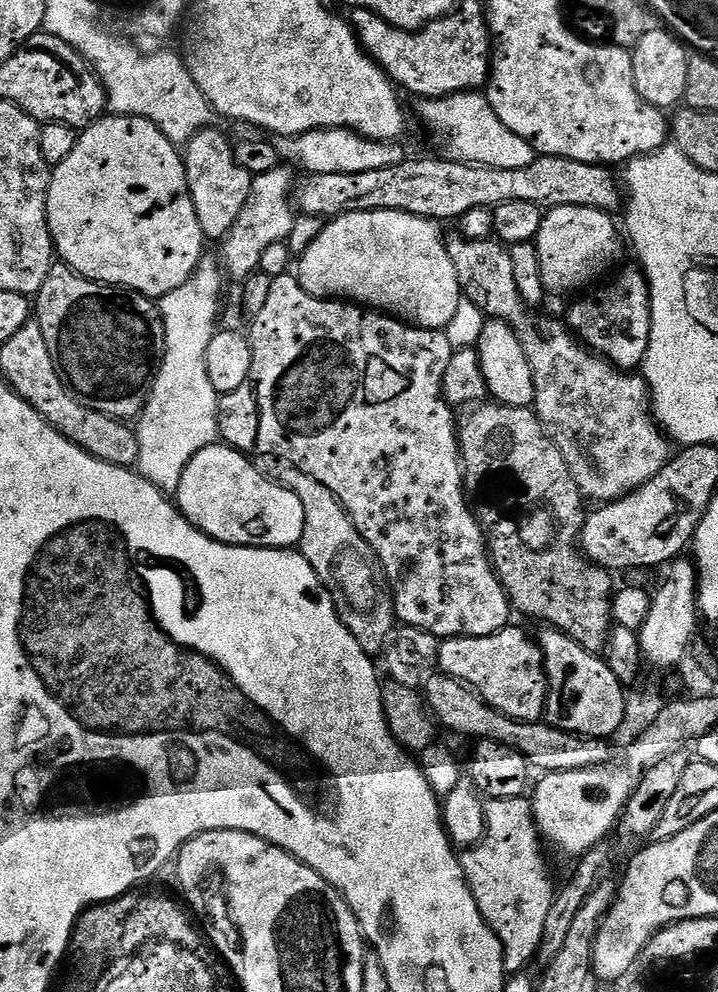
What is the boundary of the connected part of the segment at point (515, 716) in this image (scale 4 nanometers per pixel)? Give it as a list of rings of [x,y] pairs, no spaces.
[[[509,626],[489,636],[453,636],[440,645],[439,671],[459,680],[494,710],[512,720],[536,722],[545,715],[548,703],[548,675],[544,672],[544,653],[539,643],[520,628]]]

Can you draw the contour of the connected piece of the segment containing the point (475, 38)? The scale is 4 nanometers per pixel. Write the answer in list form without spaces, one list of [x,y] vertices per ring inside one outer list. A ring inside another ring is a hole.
[[[476,4],[462,8],[459,9],[460,16],[449,14],[415,32],[394,27],[368,8],[351,9],[350,23],[360,47],[376,61],[393,85],[413,92],[416,98],[439,98],[453,96],[456,92],[480,90],[488,83],[490,33],[485,9]]]

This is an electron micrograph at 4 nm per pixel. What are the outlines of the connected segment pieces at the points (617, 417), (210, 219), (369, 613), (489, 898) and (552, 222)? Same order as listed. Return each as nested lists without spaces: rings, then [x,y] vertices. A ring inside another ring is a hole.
[[[454,234],[447,237],[446,243],[456,267],[461,293],[467,299],[469,296],[485,312],[485,317],[502,320],[516,331],[516,337],[526,354],[526,362],[530,362],[530,370],[534,374],[534,411],[548,431],[548,436],[558,446],[562,458],[566,458],[566,466],[580,488],[581,497],[589,501],[611,502],[629,496],[650,482],[654,474],[658,474],[658,470],[662,470],[662,466],[666,466],[672,459],[674,448],[654,415],[650,389],[643,375],[629,374],[589,350],[573,335],[567,323],[560,321],[559,324],[556,320],[536,321],[532,317],[535,315],[519,296],[511,254],[499,239],[468,240],[461,234]]]
[[[209,126],[188,141],[183,157],[198,222],[209,241],[219,242],[224,239],[230,226],[238,222],[238,214],[242,214],[242,206],[246,206],[253,177],[245,168],[238,166],[233,141],[228,141],[214,129],[215,127]]]
[[[257,455],[254,463],[259,472],[268,479],[275,480],[283,488],[298,494],[304,507],[304,529],[298,551],[320,575],[320,581],[331,594],[338,614],[352,631],[354,638],[358,638],[362,650],[369,654],[379,653],[384,647],[388,632],[394,627],[394,609],[374,550],[368,545],[368,536],[356,529],[357,521],[336,499],[334,493],[326,490],[326,486],[310,478],[290,462],[279,460],[276,456]]]
[[[515,796],[505,800],[484,800],[486,835],[475,847],[469,847],[460,856],[464,867],[464,879],[468,888],[484,915],[484,921],[495,932],[504,948],[504,971],[508,974],[523,972],[528,963],[541,951],[540,943],[546,930],[546,914],[554,899],[554,887],[548,881],[548,872],[544,869],[544,856],[540,853],[541,837],[536,827],[536,817],[532,814],[531,799]]]
[[[562,206],[543,213],[535,238],[540,276],[545,289],[552,292],[576,292],[604,276],[620,256],[620,236],[607,211],[598,208]]]

